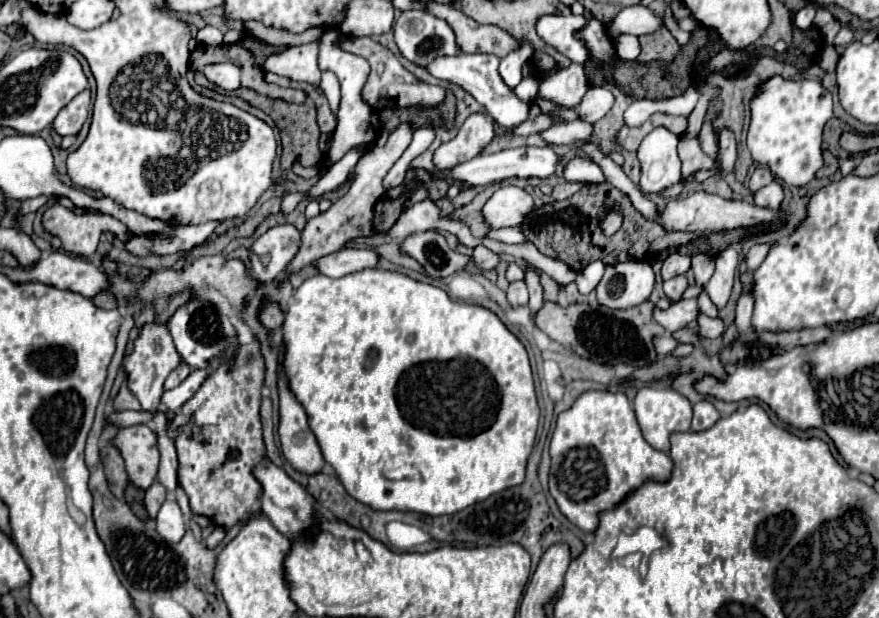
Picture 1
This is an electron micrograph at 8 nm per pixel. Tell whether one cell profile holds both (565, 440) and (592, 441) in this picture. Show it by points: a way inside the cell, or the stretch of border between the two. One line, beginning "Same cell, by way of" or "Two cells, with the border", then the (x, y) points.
Same cell, by way of (578, 433)

